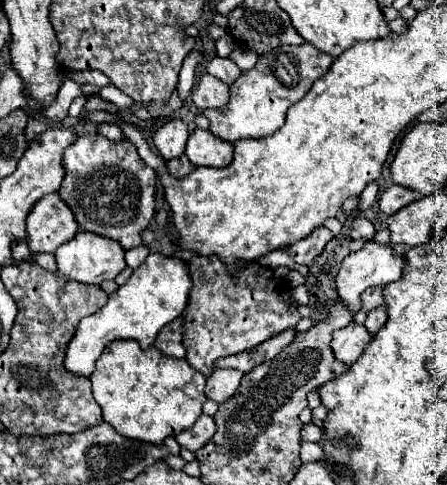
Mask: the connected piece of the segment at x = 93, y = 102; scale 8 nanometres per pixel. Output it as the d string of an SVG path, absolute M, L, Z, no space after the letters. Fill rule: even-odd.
M91 95L91 97L87 99L87 107L85 107L85 111L109 111L109 113L117 113L117 109L115 109L113 105L105 103L105 101L99 99L97 95Z

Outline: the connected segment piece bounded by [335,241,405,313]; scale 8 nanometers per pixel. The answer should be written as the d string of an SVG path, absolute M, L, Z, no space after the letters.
M367 241L365 247L357 253L351 253L347 255L343 261L341 261L341 269L335 277L335 283L337 283L337 293L341 297L341 301L345 303L345 307L351 311L351 313L357 313L361 309L361 293L369 287L385 287L387 283L393 283L397 279L401 279L399 275L403 273L403 257L397 257L393 253L393 247L389 245L377 245L375 241Z

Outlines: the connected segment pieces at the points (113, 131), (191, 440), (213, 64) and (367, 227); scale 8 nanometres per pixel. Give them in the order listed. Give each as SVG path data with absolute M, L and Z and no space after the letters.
M99 123L99 133L101 135L105 135L107 139L111 139L111 141L121 141L121 139L125 139L123 137L123 131L121 131L121 127L119 125L115 125L115 123Z
M201 415L195 425L191 429L185 429L181 431L175 439L181 447L189 449L189 451L199 451L211 437L213 437L213 431L215 431L215 423L213 423L213 417L209 415Z
M213 57L209 63L207 63L207 73L217 77L217 79L223 79L227 85L231 85L239 75L241 75L241 69L231 61L231 59L221 59L221 57Z
M351 215L351 217L353 217L353 221L351 221L351 237L353 239L359 239L359 237L373 239L375 225L365 217L357 217L357 215Z

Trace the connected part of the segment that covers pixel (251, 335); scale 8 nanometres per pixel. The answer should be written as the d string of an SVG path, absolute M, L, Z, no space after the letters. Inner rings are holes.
M191 257L191 261L187 263L189 269L189 277L193 281L193 287L189 291L189 301L187 307L181 313L183 319L183 345L187 349L187 361L201 371L203 375L211 375L213 371L213 361L219 357L227 357L227 355L237 355L241 351L253 349L259 343L271 339L277 333L283 333L287 329L293 329L301 315L297 311L299 303L291 297L291 285L277 277L273 273L271 267L263 267L259 263L249 263L243 265L241 271L237 271L235 277L231 277L225 271L225 265L219 263L217 257Z

